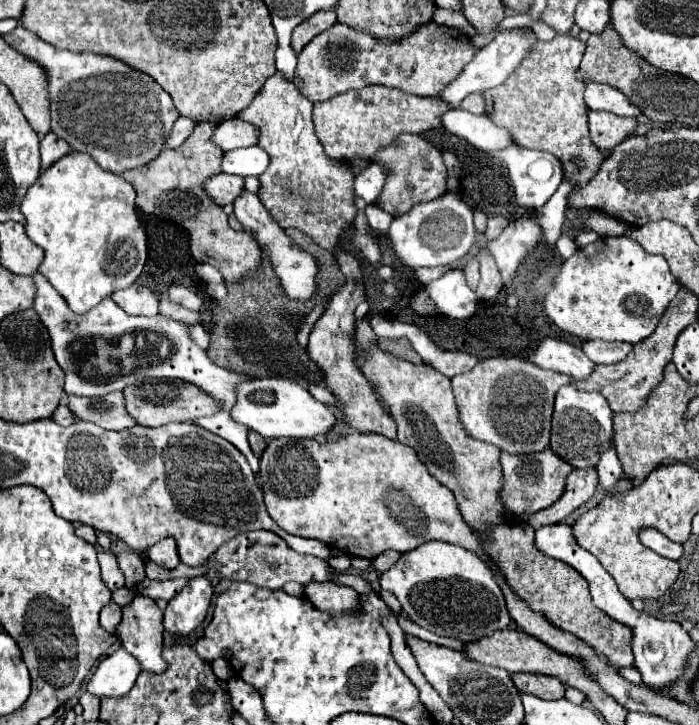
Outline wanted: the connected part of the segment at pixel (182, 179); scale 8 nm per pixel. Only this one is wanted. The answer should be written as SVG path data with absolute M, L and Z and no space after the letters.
M200 122L182 146L166 148L154 162L124 172L122 178L134 186L142 212L170 218L190 232L190 252L198 264L218 268L226 282L244 282L246 274L260 270L262 250L250 234L232 230L222 206L204 194L204 180L222 172L220 158L224 158L224 150L212 142L212 130L216 124Z

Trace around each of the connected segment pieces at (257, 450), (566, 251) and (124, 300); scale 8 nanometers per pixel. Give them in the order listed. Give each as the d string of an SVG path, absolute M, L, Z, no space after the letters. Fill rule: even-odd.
M250 432L250 434L248 434L248 440L250 440L250 448L252 448L254 456L256 456L256 458L260 458L260 454L264 452L264 446L266 446L266 440L264 440L262 436L258 436L256 432Z
M562 236L560 240L558 240L558 244L556 244L556 250L562 254L562 258L566 260L566 258L570 258L576 250L578 250L578 246L574 244L574 240L572 238L566 238L566 236Z
M132 284L124 290L116 290L112 294L112 300L134 316L156 316L158 314L158 298L156 294L140 284Z

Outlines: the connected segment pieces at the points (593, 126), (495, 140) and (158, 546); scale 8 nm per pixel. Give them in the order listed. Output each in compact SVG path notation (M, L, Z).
M590 112L590 138L600 150L614 150L635 134L636 117L616 116L612 112Z
M454 108L440 116L442 128L458 138L464 138L478 150L498 150L512 144L508 132L498 128L490 118L476 116L466 110Z
M164 538L160 542L156 542L150 550L148 550L148 556L154 564L162 566L162 568L176 568L180 564L180 556L176 552L176 540L174 538Z

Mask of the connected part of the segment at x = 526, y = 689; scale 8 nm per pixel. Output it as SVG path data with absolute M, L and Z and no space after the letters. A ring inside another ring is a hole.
M512 674L514 686L522 694L540 696L544 700L558 700L564 696L564 684L560 684L552 676L540 676L540 674Z

